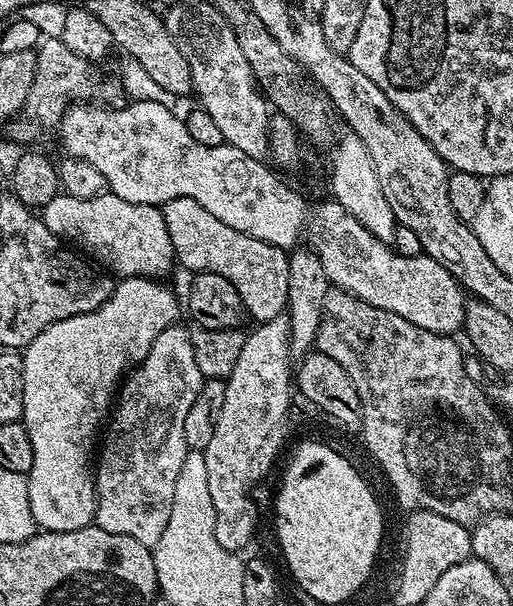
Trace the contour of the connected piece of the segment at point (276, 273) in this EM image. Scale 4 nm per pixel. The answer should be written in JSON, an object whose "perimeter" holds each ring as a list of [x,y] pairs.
{"perimeter":[[[178,198],[163,203],[161,207],[165,226],[169,228],[169,238],[173,240],[175,261],[181,267],[190,272],[202,272],[225,276],[233,288],[237,288],[237,296],[241,296],[244,311],[255,317],[256,323],[268,322],[280,317],[287,309],[287,297],[289,296],[289,254],[282,246],[274,246],[265,240],[257,240],[245,232],[237,232],[237,228],[229,228],[209,208],[201,208],[197,200],[192,198]]]}

